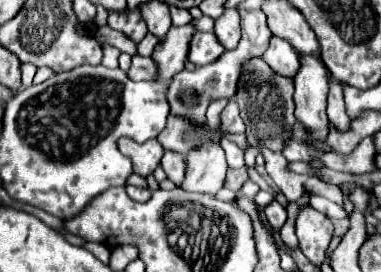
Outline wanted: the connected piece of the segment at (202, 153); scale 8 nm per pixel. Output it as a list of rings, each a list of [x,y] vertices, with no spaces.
[[[205,144],[187,154],[187,176],[179,188],[187,192],[215,194],[223,188],[227,172],[225,152],[219,144]]]

